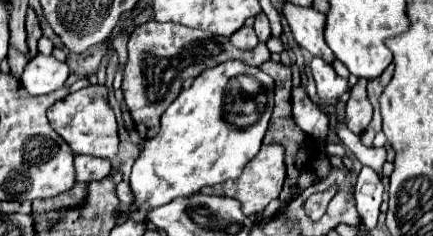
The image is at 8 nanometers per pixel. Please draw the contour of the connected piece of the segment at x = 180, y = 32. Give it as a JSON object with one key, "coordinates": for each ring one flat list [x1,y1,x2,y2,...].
{"coordinates":[[147,21,141,27,133,29,127,41,127,63,117,65,117,69,123,67,121,89,139,135,143,139,151,139,159,133,159,117,177,99,185,79,197,77,201,71,225,63,229,59,245,61,247,65,247,59,243,59,241,53,245,55,247,51,233,47,231,41,221,35,207,33,201,29,189,29,177,23]]}

